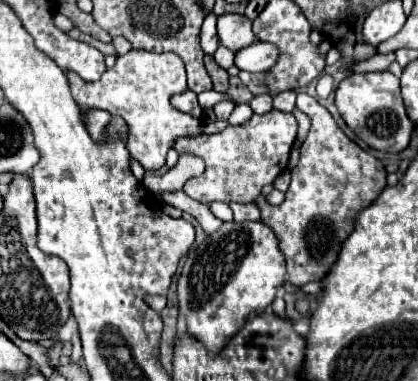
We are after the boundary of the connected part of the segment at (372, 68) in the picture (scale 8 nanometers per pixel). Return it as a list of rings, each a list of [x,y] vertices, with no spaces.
[[[394,53],[387,54],[375,54],[373,58],[365,60],[360,63],[354,63],[351,69],[354,73],[365,73],[365,72],[375,72],[375,71],[385,71],[388,70],[390,64],[395,61]]]

